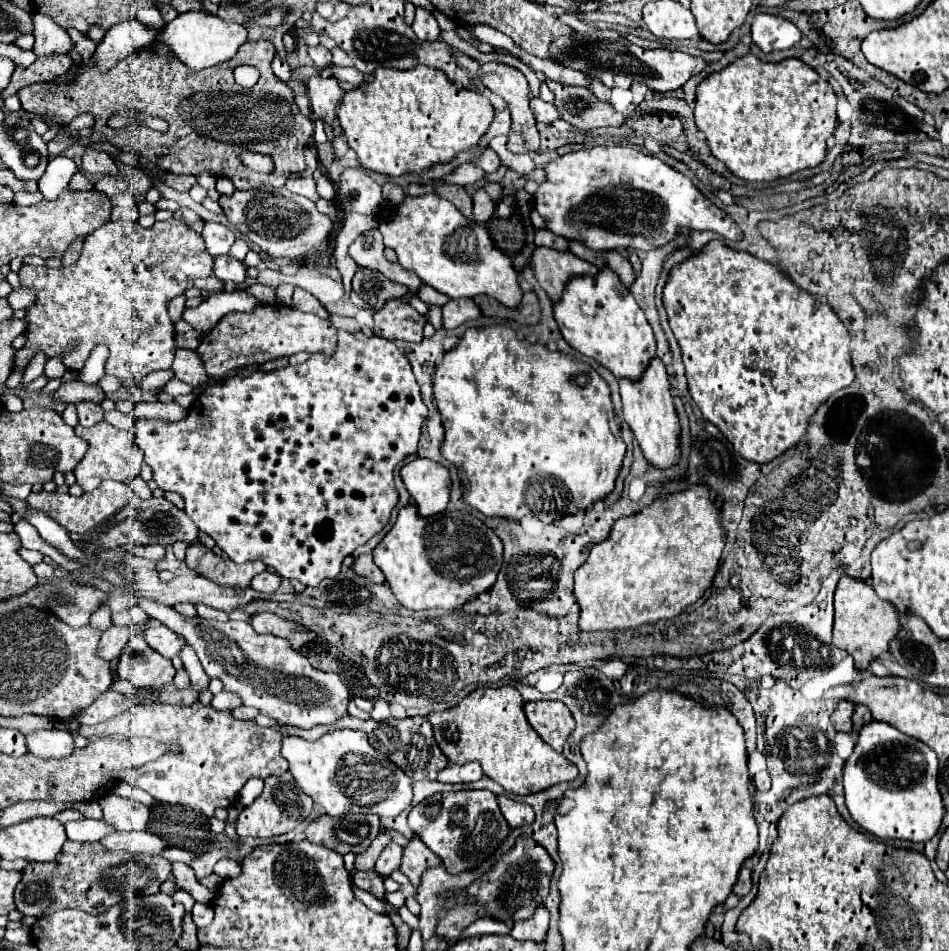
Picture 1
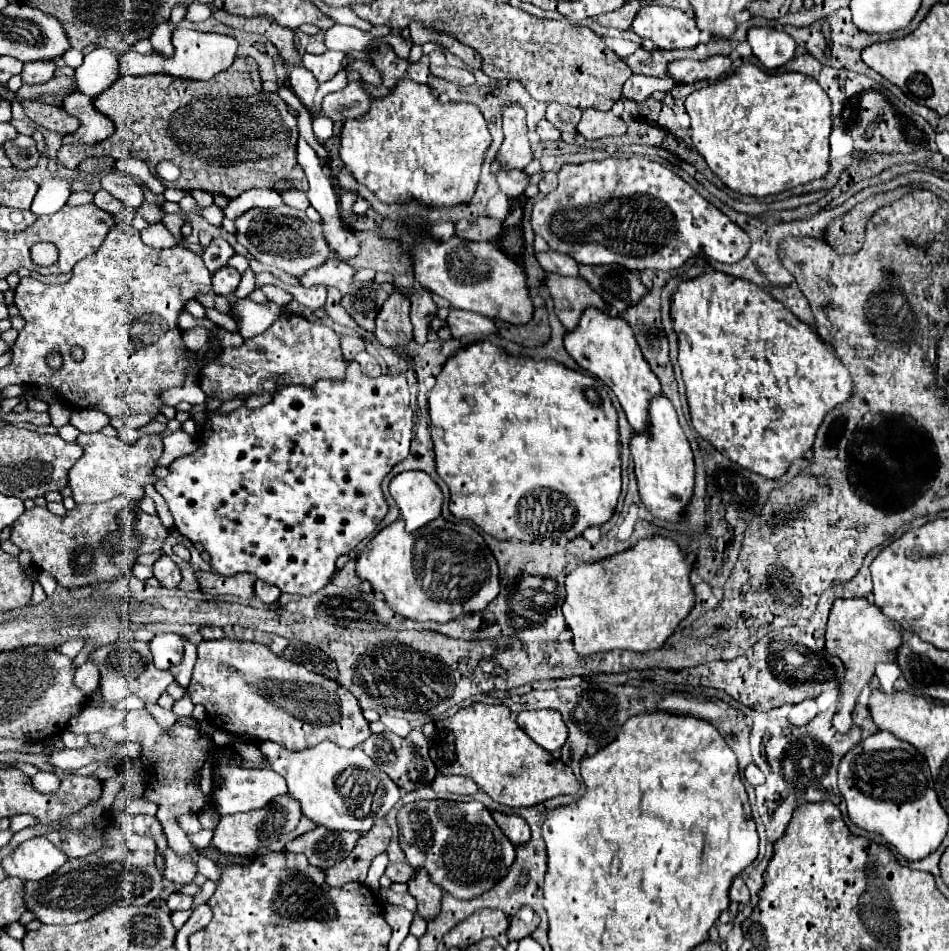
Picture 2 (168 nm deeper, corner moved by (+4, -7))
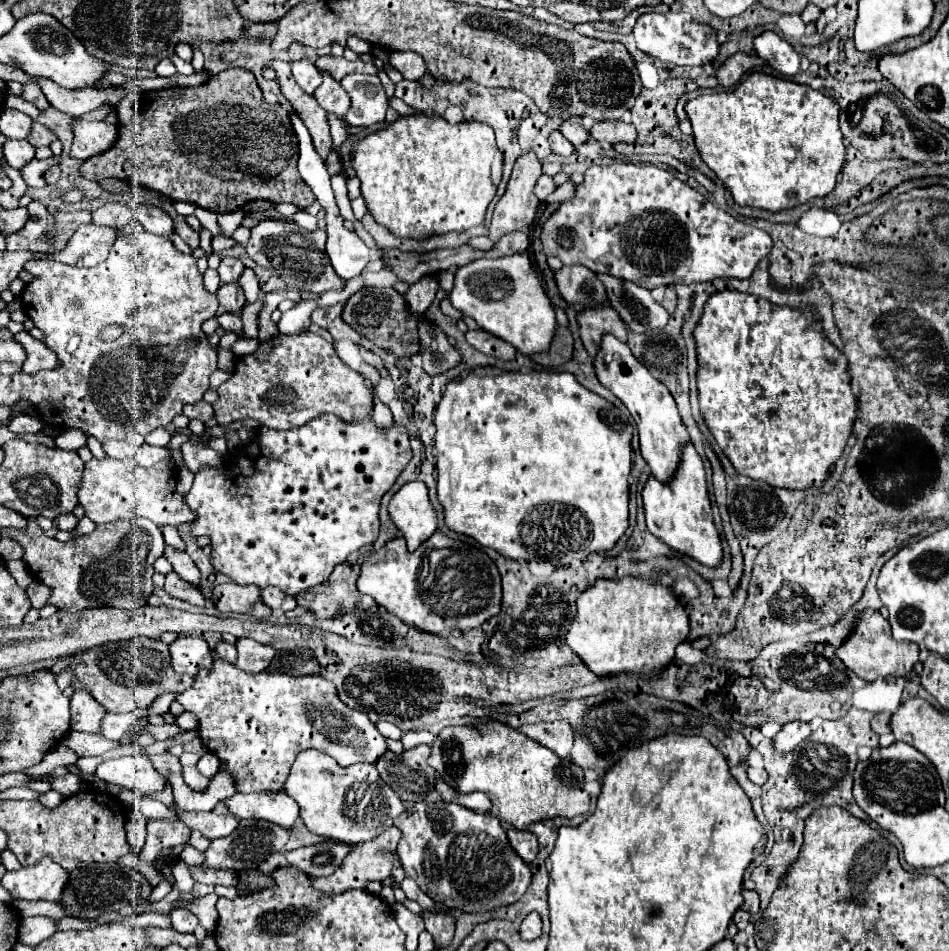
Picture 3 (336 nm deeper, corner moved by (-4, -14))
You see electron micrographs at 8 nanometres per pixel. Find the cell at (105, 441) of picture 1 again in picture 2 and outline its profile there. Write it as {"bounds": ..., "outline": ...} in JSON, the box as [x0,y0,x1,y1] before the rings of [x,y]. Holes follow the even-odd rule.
{"bounds":[68,433,164,503],"outline":[[[80,433],[76,443],[84,449],[84,455],[70,469],[68,485],[72,489],[74,501],[80,503],[100,503],[108,501],[116,495],[124,495],[126,499],[138,501],[144,497],[144,485],[154,483],[152,469],[156,459],[162,455],[162,439],[164,433],[144,435],[134,445],[124,445],[120,437],[106,437],[102,433]]]}

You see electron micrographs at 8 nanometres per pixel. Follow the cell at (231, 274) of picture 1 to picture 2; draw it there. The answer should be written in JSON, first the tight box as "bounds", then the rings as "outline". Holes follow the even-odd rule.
{"bounds":[212,265,240,295],"outline":[[[226,265],[226,267],[222,267],[222,269],[218,269],[214,273],[214,277],[212,277],[212,291],[216,295],[230,295],[230,293],[236,291],[238,283],[240,283],[240,273],[236,273],[236,269]]]}

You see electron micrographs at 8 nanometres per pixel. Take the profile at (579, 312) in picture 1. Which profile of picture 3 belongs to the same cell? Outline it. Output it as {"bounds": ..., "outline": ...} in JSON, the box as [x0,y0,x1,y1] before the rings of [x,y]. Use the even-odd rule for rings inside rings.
{"bounds":[594,336,690,482],"outline":[[[604,336],[600,354],[594,362],[598,380],[622,400],[622,404],[628,408],[632,418],[636,420],[638,434],[640,434],[640,452],[646,460],[646,464],[652,470],[652,476],[660,482],[670,482],[672,474],[676,474],[676,468],[680,466],[680,456],[684,444],[690,442],[690,436],[686,432],[686,426],[682,424],[682,418],[678,414],[676,402],[668,388],[656,380],[630,352],[628,344],[616,340],[614,336]]]}

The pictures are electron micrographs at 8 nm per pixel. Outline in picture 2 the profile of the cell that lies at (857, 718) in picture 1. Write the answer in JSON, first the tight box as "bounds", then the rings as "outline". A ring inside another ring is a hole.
{"bounds":[852,705,878,735],"outline":[[[856,705],[854,713],[852,713],[852,719],[854,719],[854,723],[856,723],[866,735],[878,731],[876,725],[874,725],[874,721],[872,721],[872,717],[870,717],[870,713],[868,713],[868,709],[866,709],[864,705]]]}

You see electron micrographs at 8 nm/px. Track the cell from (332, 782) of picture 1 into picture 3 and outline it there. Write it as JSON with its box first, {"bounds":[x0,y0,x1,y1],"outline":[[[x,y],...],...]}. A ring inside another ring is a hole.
{"bounds":[284,750,404,846],"outline":[[[304,750],[296,756],[284,790],[296,800],[300,818],[312,834],[334,838],[350,846],[376,838],[404,812],[402,800],[388,784],[384,784],[374,764],[352,764],[342,768],[336,760],[318,750]]]}

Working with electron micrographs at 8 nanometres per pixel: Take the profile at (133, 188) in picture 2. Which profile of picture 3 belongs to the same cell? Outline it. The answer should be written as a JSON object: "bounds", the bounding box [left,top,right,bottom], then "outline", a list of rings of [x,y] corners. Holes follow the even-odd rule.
{"bounds":[132,206,174,236],"outline":[[[136,206],[132,208],[136,218],[142,222],[144,230],[154,232],[158,236],[174,234],[174,220],[158,206]]]}

